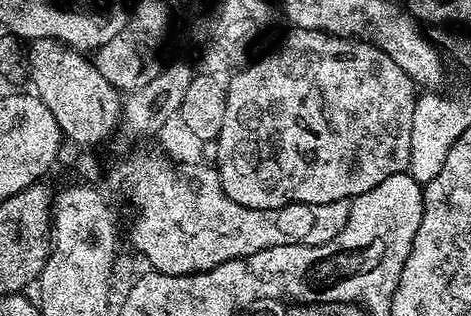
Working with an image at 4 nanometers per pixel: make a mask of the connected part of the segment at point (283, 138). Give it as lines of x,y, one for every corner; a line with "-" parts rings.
294,28
291,33
287,34
273,50
270,51
266,57
261,57
258,59
254,65
246,64
242,73
237,73
233,78
228,78
227,88
225,94
227,95
227,112
223,115
223,131
217,136
215,142
215,148
217,148
217,161
215,160
215,168
218,175
221,177
221,183
223,191
235,203
239,203
243,208
259,208
259,209
278,209
284,205
292,205
295,201
302,201
305,205
310,205
311,203
331,203
332,201
349,201
354,197
363,195
367,191
371,191
371,187
375,187
379,183
383,183
383,179
387,179
391,175
400,173
402,171
408,170
409,167
409,156
411,155
411,119
415,115
415,103
418,99
418,94
413,93
415,89
415,83
409,78
407,74
403,71
403,67
395,59
388,57
382,49
378,49
376,45
369,44
368,41
364,39
354,39
352,37
342,37
337,36
334,33
323,33
320,29
299,29

